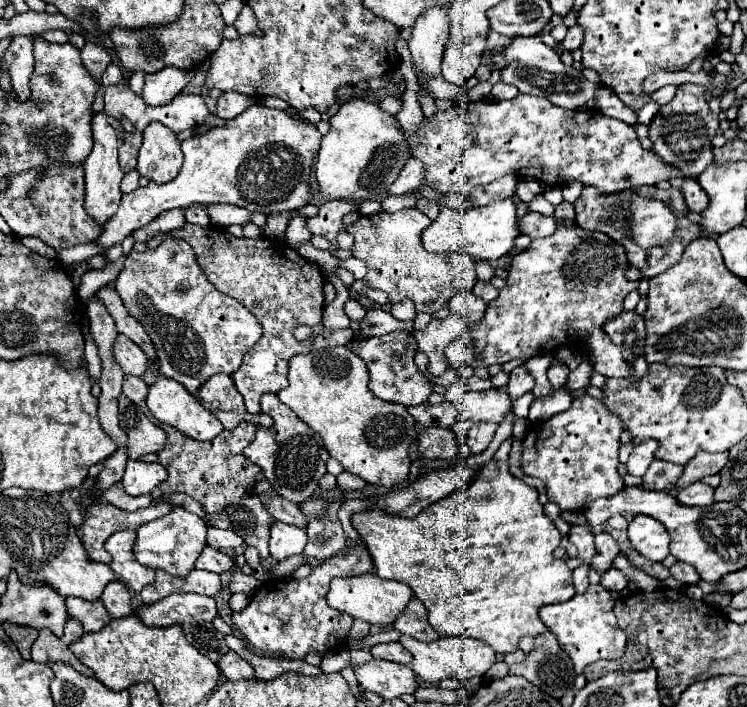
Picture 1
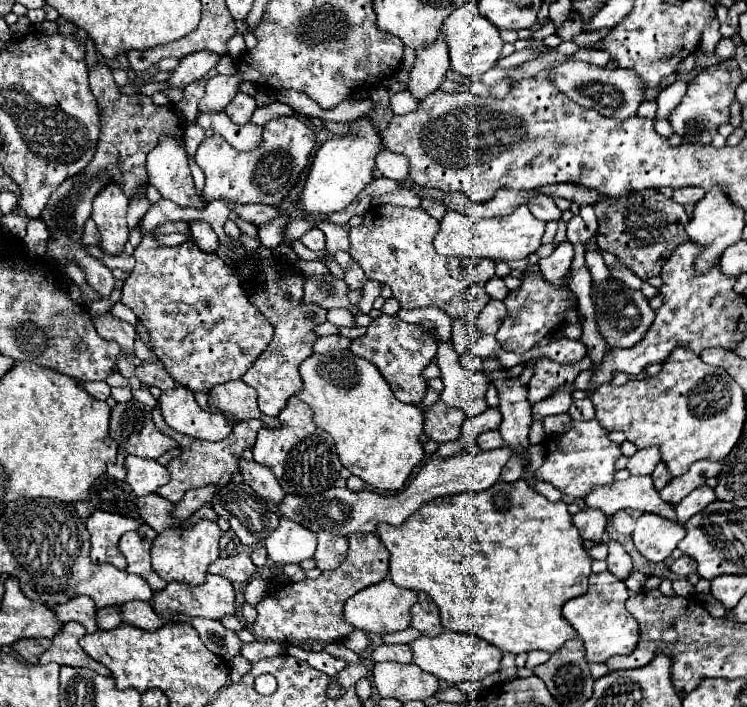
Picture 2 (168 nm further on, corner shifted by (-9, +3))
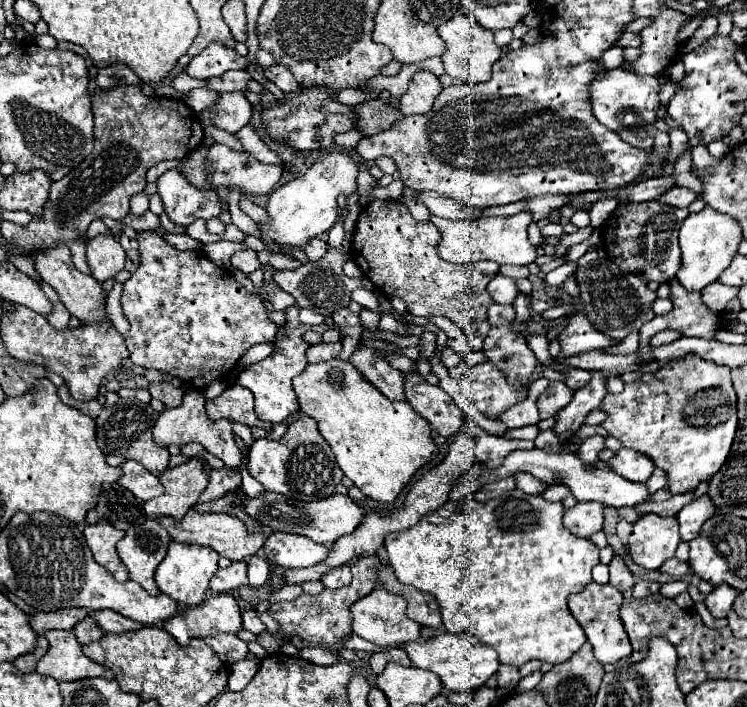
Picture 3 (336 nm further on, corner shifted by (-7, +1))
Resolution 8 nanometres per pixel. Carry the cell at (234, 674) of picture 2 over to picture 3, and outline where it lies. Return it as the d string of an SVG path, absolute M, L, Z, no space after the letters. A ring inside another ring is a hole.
M243 659L235 665L229 667L231 673L229 673L229 683L227 683L227 689L229 691L241 691L247 687L247 683L253 679L253 675L257 673L259 669L259 661L251 661L251 659Z

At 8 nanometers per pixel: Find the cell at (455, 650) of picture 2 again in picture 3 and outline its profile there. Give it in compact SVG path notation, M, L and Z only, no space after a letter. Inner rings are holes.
M437 633L435 637L431 637L427 641L409 641L405 645L405 651L407 651L413 667L435 673L441 679L443 687L447 687L449 691L477 691L499 669L497 651L491 645L477 641L469 633L459 633L459 635Z

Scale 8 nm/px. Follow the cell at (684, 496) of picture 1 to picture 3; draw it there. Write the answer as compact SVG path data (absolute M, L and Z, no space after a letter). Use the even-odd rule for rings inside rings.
M707 495L691 501L685 509L681 509L681 513L677 515L679 527L681 527L681 541L691 541L699 535L703 523L713 515L715 507L713 503L709 503Z

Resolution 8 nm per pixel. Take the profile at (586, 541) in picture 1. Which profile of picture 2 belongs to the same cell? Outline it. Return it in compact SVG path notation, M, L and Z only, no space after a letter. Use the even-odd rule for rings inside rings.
M583 509L577 515L573 515L573 525L579 529L581 539L601 543L605 533L605 515L597 513L597 509Z

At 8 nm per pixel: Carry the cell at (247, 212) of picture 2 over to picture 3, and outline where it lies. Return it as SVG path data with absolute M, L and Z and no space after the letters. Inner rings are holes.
M177 169L163 173L157 179L159 195L165 213L175 225L189 227L195 219L213 219L221 215L219 195L215 191L201 191L193 187Z

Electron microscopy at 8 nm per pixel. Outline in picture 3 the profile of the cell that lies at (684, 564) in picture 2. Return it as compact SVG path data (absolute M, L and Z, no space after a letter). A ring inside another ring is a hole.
M673 557L673 559L669 559L661 565L661 571L669 573L669 575L685 575L685 573L689 573L689 563L679 561L677 557Z

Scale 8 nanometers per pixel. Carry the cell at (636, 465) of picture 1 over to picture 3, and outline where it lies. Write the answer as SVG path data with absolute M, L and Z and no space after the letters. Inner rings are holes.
M625 447L619 449L619 451L607 461L607 465L609 465L617 475L621 475L623 479L633 481L633 483L645 483L645 481L651 477L653 469L655 469L653 461L651 461L647 455L641 455L639 451L625 449Z

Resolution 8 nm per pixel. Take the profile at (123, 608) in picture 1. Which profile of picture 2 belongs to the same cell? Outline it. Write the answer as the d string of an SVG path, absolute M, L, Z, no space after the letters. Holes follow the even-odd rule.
M111 605L111 607L103 607L97 613L99 617L99 629L115 629L121 625L121 607L119 605Z

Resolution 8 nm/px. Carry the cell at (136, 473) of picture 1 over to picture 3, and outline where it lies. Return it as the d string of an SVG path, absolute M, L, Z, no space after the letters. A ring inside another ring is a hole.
M125 461L121 465L121 471L123 471L123 475L119 479L121 487L129 489L135 497L139 497L143 501L149 501L149 499L159 497L163 493L163 487L161 487L159 479L153 473L149 473L141 463Z

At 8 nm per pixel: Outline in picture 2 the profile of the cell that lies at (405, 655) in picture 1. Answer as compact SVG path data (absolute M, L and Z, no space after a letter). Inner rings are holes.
M381 645L373 651L373 661L397 661L411 663L413 651L409 645Z

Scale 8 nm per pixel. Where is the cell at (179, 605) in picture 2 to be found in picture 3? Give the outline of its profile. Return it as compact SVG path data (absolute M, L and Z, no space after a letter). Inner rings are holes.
M207 593L205 603L181 611L163 623L163 629L171 633L181 647L191 639L205 639L221 633L239 633L243 629L239 605L229 593Z

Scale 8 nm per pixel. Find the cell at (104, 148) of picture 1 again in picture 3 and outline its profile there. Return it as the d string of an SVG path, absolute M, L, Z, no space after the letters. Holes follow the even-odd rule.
M97 235L87 243L87 263L93 279L105 283L123 269L125 251L115 237Z

